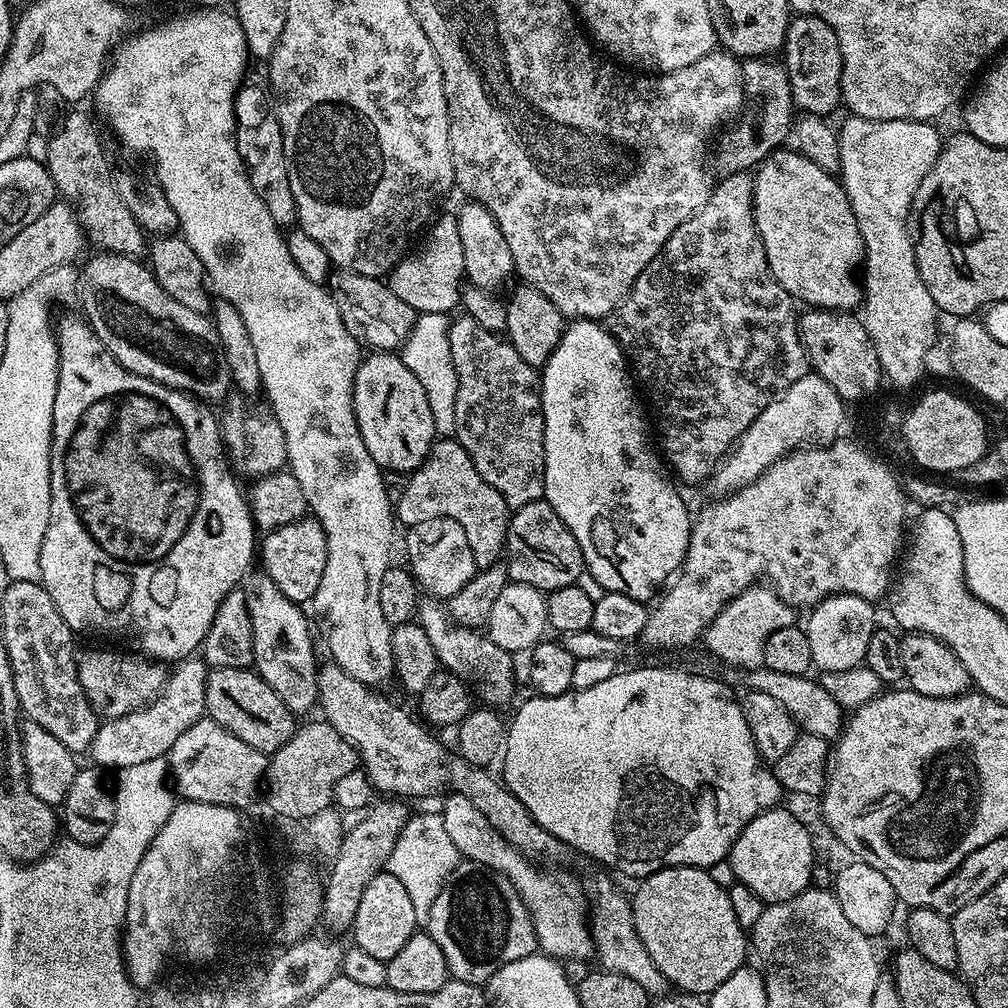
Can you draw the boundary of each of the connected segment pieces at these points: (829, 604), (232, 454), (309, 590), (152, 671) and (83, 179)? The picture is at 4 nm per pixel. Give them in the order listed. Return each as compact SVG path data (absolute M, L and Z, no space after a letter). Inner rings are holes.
M850 594L828 596L815 605L814 610L807 613L806 631L810 638L810 654L812 662L821 673L834 670L850 670L864 664L866 646L870 642L870 634L876 631L878 621L873 601L858 598Z
M236 394L223 405L224 416L222 412L218 420L220 434L231 467L241 477L242 475L252 476L251 478L269 476L270 473L281 471L287 465L286 438L282 434L282 426L269 409L263 403L251 404L248 400L251 399Z
M314 518L295 520L281 528L275 528L263 537L258 548L258 556L264 559L263 573L268 575L282 590L286 598L295 604L307 605L318 590L318 582L322 582L322 570L326 570L326 534L322 526Z
M92 648L89 652L79 653L76 661L78 682L82 682L82 690L92 703L97 717L105 721L122 718L123 715L146 707L163 689L169 669L143 654L135 655L115 652L112 648Z
M72 112L68 117L65 118L64 121L60 124L60 129L57 130L56 133L53 134L52 137L48 140L48 149L42 153L42 159L45 164L48 166L48 173L50 174L50 178L54 182L54 186L56 187L57 193L67 203L71 204L73 208L76 209L76 217L78 218L78 222L80 223L81 228L84 229L84 234L89 245L92 244L93 249L99 250L100 252L113 252L114 254L118 254L119 256L134 256L137 258L143 257L146 252L146 233L140 229L138 226L138 222L134 222L134 214L130 214L130 210L126 210L126 202L122 202L122 198L118 198L118 190L116 189L117 181L114 179L114 172L112 176L112 168L108 165L108 156L104 153L104 148L100 145L100 136L96 133L96 124L97 121L87 116L84 112Z

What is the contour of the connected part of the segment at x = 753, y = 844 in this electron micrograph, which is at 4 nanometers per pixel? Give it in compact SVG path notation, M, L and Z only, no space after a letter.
M784 806L770 808L752 819L732 844L730 859L737 881L750 886L750 890L754 890L754 894L758 894L758 898L762 898L765 905L786 902L802 894L813 883L812 863L816 856L812 853L812 836L808 833L807 826L794 813L787 812Z

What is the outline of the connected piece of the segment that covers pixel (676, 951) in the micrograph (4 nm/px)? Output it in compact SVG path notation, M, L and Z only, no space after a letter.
M663 868L654 874L643 877L639 884L640 889L637 890L636 896L631 897L632 921L636 927L638 938L642 938L642 946L646 946L647 952L650 953L650 958L654 958L654 966L658 966L658 970L662 970L665 981L669 985L677 984L675 987L679 991L689 994L711 994L715 988L722 986L722 982L726 982L726 978L730 978L730 974L734 974L734 970L745 967L746 961L750 956L750 940L746 935L746 929L738 926L738 918L730 906L728 889L718 886L718 882L714 882L714 878L710 878L707 870L702 868Z

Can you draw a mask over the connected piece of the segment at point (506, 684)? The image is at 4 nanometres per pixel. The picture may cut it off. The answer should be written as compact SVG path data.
M435 598L421 599L414 616L430 638L439 663L459 680L471 685L475 695L479 699L480 696L484 699L481 701L485 705L501 706L500 704L511 702L512 691L516 688L516 668L512 665L513 653L502 650L502 646L495 644L483 631L459 627L448 615L447 607Z

